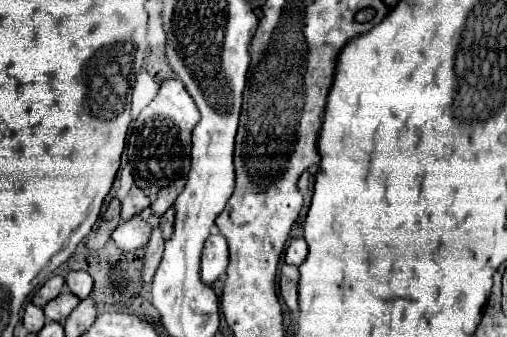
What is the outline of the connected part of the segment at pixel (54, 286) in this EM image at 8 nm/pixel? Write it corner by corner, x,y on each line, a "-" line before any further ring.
56,275
56,277
48,279
48,281
34,293
32,303
38,305
38,307
44,307
48,301
52,301
54,297
58,297
58,293
62,291
62,287
64,287
64,277

